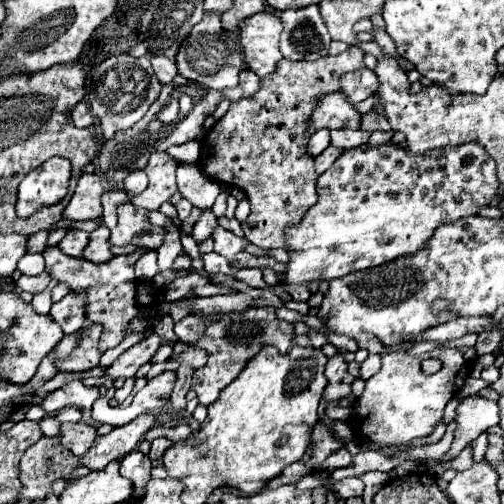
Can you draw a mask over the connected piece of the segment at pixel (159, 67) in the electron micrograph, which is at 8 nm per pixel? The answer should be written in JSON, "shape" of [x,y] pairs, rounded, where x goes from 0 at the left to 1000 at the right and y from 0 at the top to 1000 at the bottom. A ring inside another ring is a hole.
{"shape":[[[306,109],[298,121],[302,121],[302,137],[321,169],[333,169],[353,149],[349,129],[337,117],[329,117],[325,109]]]}

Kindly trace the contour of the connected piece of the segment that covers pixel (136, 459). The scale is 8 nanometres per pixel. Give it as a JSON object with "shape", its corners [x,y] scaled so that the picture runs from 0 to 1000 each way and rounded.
{"shape":[[[258,895],[238,915],[238,938],[266,958],[266,970],[290,966],[290,958],[298,954],[298,931],[302,931],[302,919],[294,903],[282,895]]]}

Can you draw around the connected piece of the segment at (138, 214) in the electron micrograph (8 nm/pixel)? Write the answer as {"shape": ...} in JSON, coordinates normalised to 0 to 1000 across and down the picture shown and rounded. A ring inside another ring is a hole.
{"shape":[[[246,403],[234,411],[234,446],[226,458],[218,458],[218,486],[250,486],[270,466],[282,462],[282,454],[298,450],[290,438],[290,415],[266,411],[262,403]]]}

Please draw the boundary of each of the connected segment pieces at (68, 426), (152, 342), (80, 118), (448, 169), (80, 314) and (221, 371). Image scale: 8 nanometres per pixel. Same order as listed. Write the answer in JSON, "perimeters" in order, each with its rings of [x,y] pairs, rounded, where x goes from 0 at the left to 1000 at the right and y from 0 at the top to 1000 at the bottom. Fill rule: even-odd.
{"perimeters":[[[[123,839],[119,843],[119,875],[127,891],[139,891],[147,903],[163,907],[179,883],[190,875],[190,851],[171,839]]],[[[302,661],[290,677],[282,677],[282,681],[266,685],[262,692],[246,696],[246,700],[210,732],[210,744],[222,748],[222,752],[234,752],[234,748],[246,748],[246,752],[266,748],[270,736],[274,736],[286,720],[294,720],[294,716],[302,712],[302,704],[310,700],[317,677],[321,677],[321,673],[317,673],[310,661]]],[[[167,200],[147,208],[147,216],[139,220],[139,232],[143,232],[151,252],[179,252],[187,244],[187,232],[183,232],[183,224]]],[[[762,284],[754,292],[702,292],[679,304],[663,327],[631,351],[631,403],[615,411],[591,450],[567,454],[575,522],[567,526],[567,565],[659,558],[702,538],[750,530],[766,518],[829,502],[877,442],[948,427],[952,411],[972,411],[988,391],[984,319],[948,284],[893,288],[865,304],[806,304],[798,288]]],[[[151,581],[131,585],[123,597],[107,601],[99,613],[99,629],[123,649],[127,665],[151,661],[163,653],[171,625],[167,625],[167,593]]],[[[500,609],[488,621],[444,621],[440,637],[421,641],[389,685],[409,692],[413,720],[401,732],[389,732],[381,748],[381,772],[389,776],[393,796],[413,808],[437,788],[437,776],[476,744],[488,720],[516,692],[544,685],[567,700],[583,685],[583,645],[556,637],[544,609]]]]}

